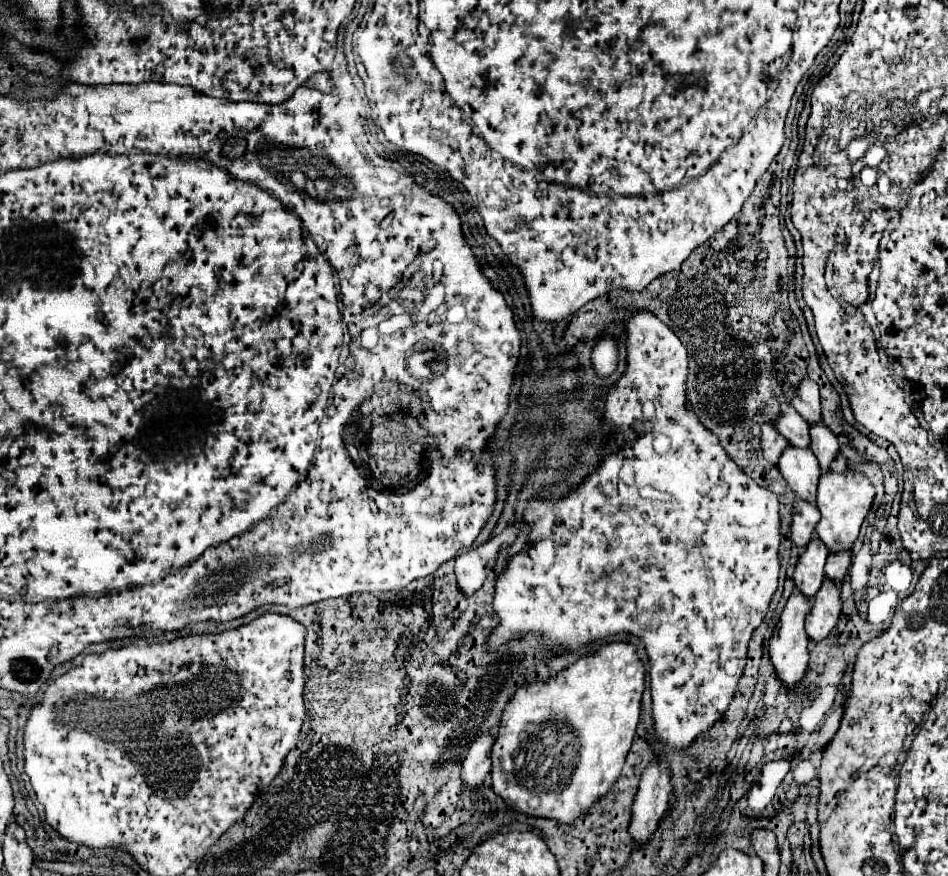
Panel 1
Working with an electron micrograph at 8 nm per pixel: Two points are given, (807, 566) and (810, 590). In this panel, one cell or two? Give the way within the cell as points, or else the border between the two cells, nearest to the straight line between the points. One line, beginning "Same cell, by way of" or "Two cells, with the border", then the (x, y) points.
Same cell, by way of (806, 578)

